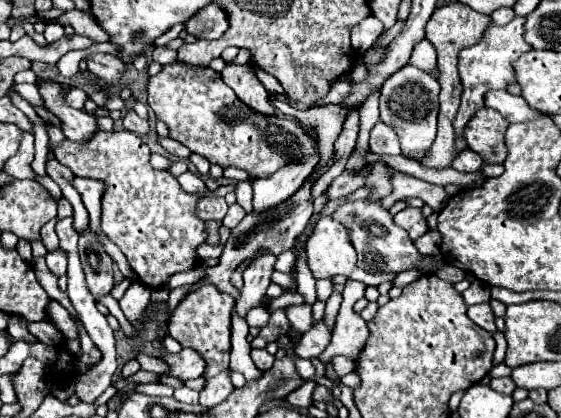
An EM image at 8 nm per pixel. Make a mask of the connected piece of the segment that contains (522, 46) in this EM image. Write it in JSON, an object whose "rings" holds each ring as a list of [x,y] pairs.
{"rings":[[[513,18],[509,24],[505,26],[489,26],[483,34],[483,38],[471,46],[461,50],[459,54],[459,76],[461,76],[461,84],[463,84],[463,94],[461,94],[461,106],[459,112],[453,120],[453,128],[457,132],[457,148],[459,152],[467,146],[463,140],[463,128],[469,122],[469,118],[481,108],[485,106],[485,94],[489,90],[505,90],[509,84],[515,82],[515,72],[513,72],[513,62],[531,50],[531,46],[523,40],[523,22],[525,18]]]}

